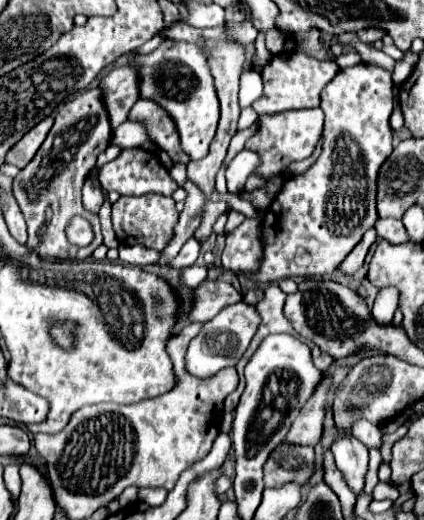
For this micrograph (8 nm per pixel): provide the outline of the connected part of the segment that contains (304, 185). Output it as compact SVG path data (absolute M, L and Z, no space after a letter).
M358 64L342 68L332 82L321 92L320 108L324 112L324 144L322 154L304 172L294 174L276 194L262 220L262 258L260 268L252 274L236 272L238 278L246 278L258 284L272 284L284 278L310 278L334 272L340 262L362 240L364 232L374 228L376 214L376 170L380 162L392 152L392 128L388 118L392 114L394 94L392 78L386 70L372 64Z

